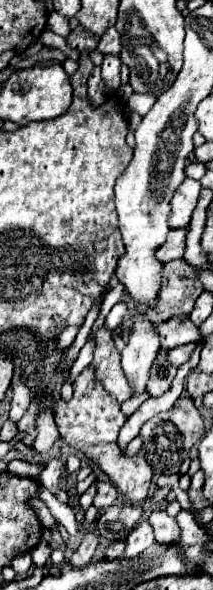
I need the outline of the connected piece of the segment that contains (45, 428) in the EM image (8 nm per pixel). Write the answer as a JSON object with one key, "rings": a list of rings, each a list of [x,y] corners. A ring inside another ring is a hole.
{"rings":[[[51,410],[49,412],[43,412],[39,418],[37,418],[37,440],[35,440],[35,450],[45,454],[53,448],[53,444],[59,440],[59,432],[57,432],[57,426],[53,424],[53,414]]]}

